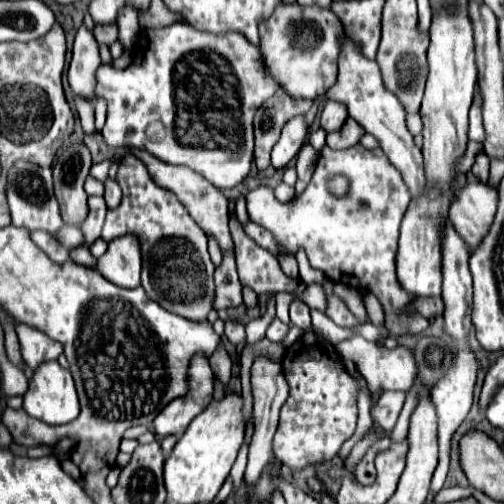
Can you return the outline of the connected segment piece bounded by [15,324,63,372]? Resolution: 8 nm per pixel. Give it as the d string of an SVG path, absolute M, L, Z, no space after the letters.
M17 324L15 330L17 336L21 334L21 356L33 372L41 364L57 360L63 354L63 346L55 340L49 340L43 332L37 332L35 328L29 328L25 324Z

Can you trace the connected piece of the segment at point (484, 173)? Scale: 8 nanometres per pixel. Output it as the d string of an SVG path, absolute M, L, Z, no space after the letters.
M481 152L481 154L477 156L471 172L477 180L481 180L483 184L489 184L489 156L487 156L485 152Z

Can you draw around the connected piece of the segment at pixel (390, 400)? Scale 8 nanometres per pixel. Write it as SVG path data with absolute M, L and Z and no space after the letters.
M385 392L385 394L381 394L381 398L371 408L373 424L377 424L379 428L383 428L389 434L393 430L397 418L399 418L403 402L405 402L403 392Z

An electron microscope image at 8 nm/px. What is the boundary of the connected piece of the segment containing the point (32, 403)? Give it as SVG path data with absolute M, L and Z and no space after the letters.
M57 362L35 372L23 396L23 410L49 426L73 422L79 416L79 398L71 374Z

